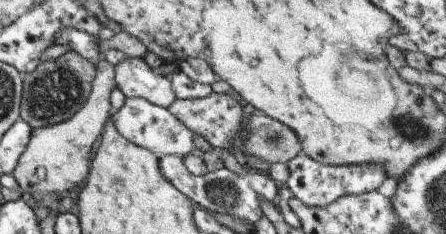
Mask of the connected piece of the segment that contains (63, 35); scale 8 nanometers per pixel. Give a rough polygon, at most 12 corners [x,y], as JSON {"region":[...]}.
{"region":[[63,27],[55,33],[55,45],[67,45],[95,66],[99,38]]}

